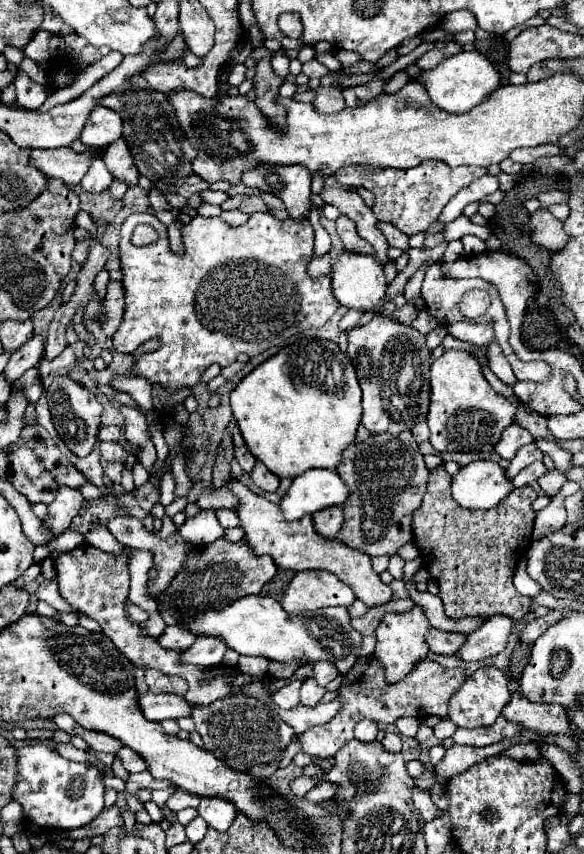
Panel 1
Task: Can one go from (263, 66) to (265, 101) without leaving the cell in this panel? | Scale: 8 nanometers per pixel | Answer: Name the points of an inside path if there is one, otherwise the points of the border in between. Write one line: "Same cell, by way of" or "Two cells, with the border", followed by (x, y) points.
Same cell, by way of (270, 95)

